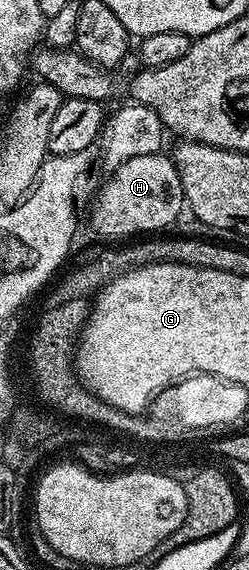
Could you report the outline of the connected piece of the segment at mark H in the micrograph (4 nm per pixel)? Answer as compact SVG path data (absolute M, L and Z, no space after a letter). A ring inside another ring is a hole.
M159 153L156 155L141 155L140 157L132 157L128 161L124 161L119 167L113 168L109 172L110 180L107 181L106 184L103 185L102 188L98 191L98 196L94 199L94 212L90 215L90 223L94 226L94 231L98 235L103 235L103 240L106 241L126 241L131 237L146 237L151 233L162 233L165 227L173 228L175 224L177 224L178 220L183 218L184 208L186 207L186 198L184 197L184 189L180 185L180 173L176 169L176 165L174 164L173 158L169 154Z

